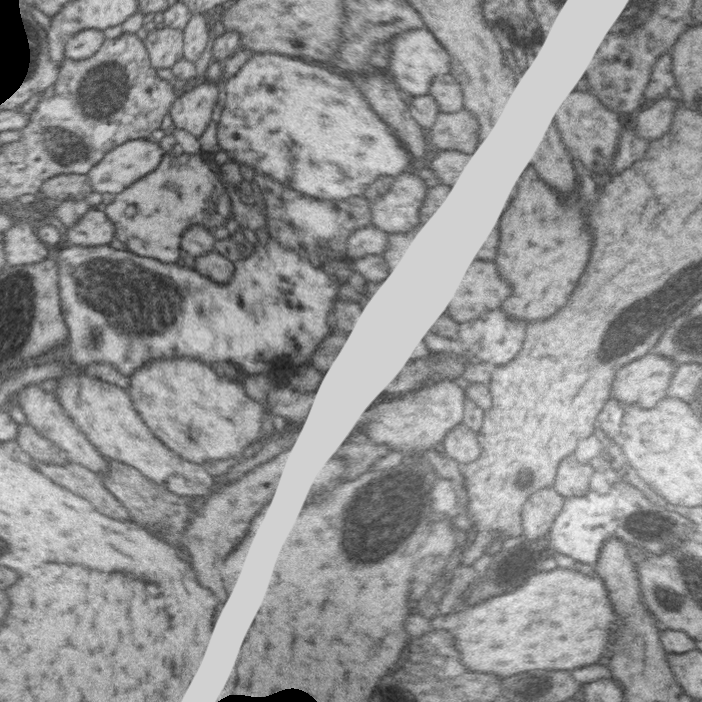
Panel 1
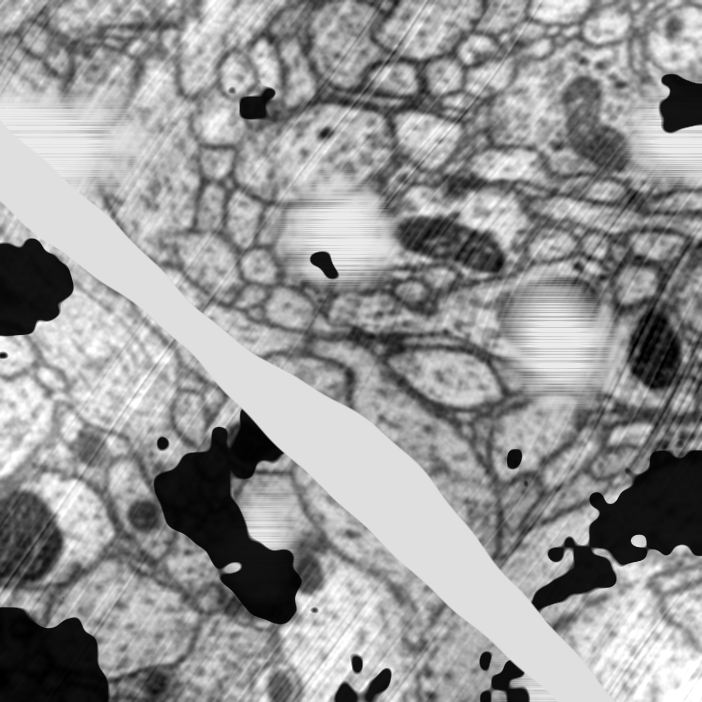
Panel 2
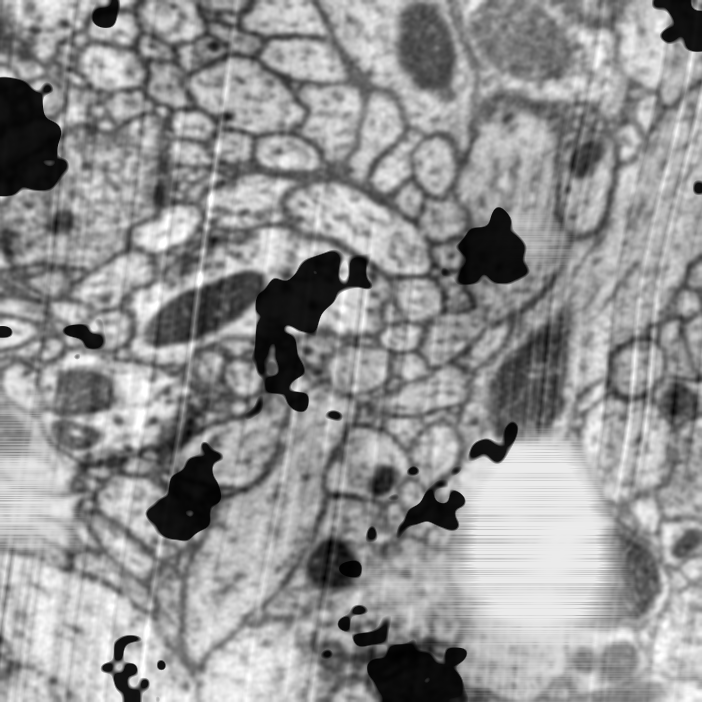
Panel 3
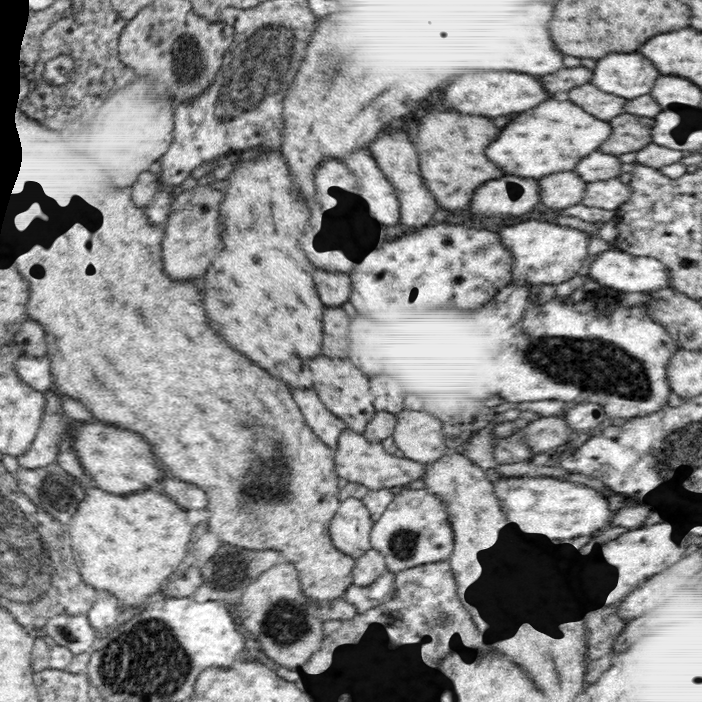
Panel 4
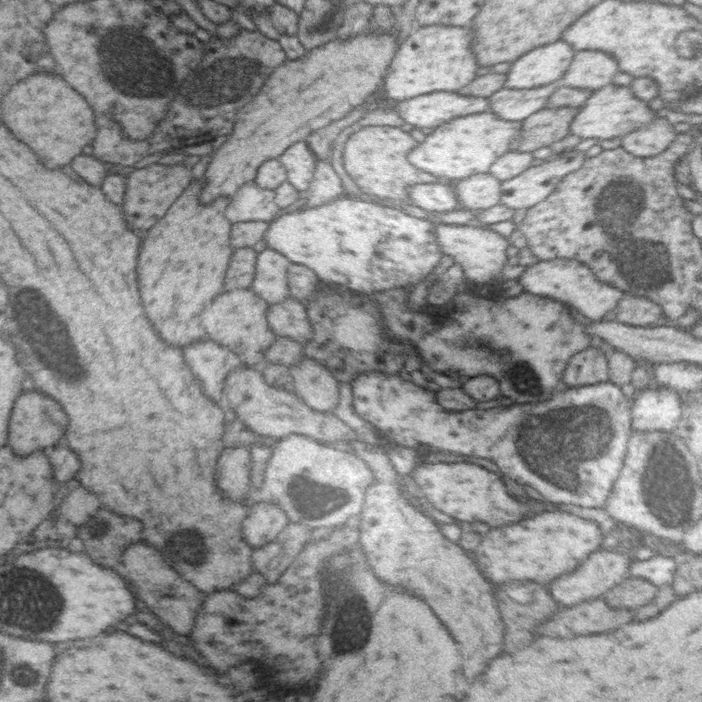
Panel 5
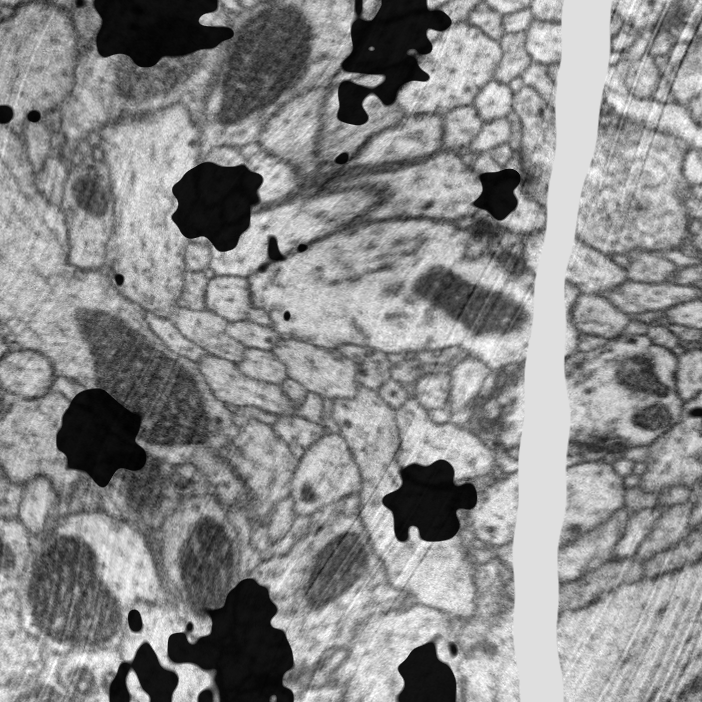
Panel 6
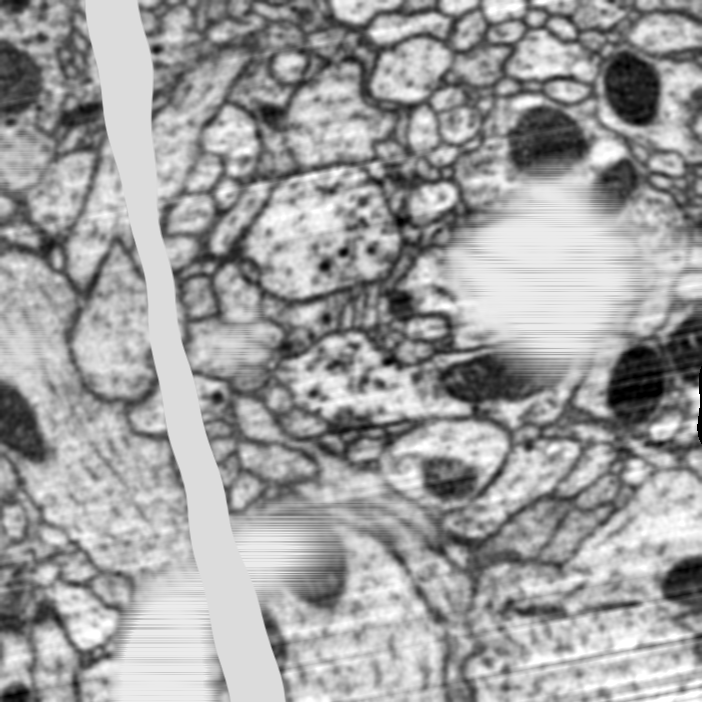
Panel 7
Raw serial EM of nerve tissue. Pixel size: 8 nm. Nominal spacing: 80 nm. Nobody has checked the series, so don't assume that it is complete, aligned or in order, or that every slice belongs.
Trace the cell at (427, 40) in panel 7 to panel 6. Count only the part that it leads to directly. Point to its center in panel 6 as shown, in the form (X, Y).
(457, 68)

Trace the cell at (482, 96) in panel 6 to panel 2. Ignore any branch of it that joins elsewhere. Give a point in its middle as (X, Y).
(475, 48)

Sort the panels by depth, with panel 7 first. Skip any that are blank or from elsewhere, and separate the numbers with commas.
7, 1, 5, 2, 4, 3, 6

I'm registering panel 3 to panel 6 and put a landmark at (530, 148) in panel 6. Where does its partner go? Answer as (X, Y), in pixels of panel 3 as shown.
(153, 169)

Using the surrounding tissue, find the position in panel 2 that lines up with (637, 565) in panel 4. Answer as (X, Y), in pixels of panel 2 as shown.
(536, 442)

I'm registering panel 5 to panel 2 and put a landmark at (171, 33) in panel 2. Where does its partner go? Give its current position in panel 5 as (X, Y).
(215, 147)

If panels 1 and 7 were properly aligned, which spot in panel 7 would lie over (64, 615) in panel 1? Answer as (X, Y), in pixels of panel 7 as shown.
(639, 665)

